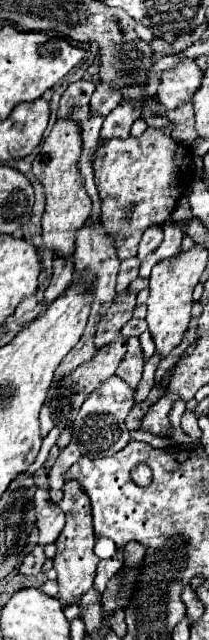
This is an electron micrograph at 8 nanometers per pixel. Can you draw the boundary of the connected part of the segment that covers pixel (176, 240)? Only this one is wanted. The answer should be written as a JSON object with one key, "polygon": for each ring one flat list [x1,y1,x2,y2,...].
{"polygon":[[169,216,165,226,163,226,163,232,165,232,165,238,161,242,161,246,149,254,149,258,143,260,141,264,141,270,139,270,139,276,143,278,149,278,151,274,151,268,155,264,159,264,161,260,167,260,171,258,179,248,181,248,181,240,183,240,183,226,181,226,181,220,175,218,175,216]]}

